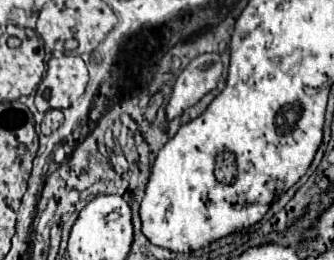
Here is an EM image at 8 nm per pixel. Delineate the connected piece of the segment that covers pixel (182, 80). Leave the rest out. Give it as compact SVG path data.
M204 53L192 59L176 79L174 93L170 97L170 103L166 105L166 119L170 121L180 117L188 107L210 93L216 87L220 75L222 61L218 53Z

